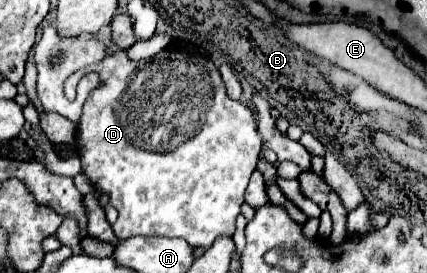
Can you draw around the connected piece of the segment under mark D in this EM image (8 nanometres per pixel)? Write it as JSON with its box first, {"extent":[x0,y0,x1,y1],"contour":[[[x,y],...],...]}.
{"extent":[65,50,263,248],"contour":[[[119,50],[119,52],[103,58],[103,62],[95,62],[91,66],[85,66],[79,72],[71,74],[71,78],[67,78],[67,82],[65,82],[65,96],[69,100],[75,98],[79,80],[85,74],[89,74],[89,72],[99,72],[101,74],[103,88],[95,88],[89,94],[89,98],[85,100],[83,114],[81,114],[79,124],[77,124],[75,142],[77,142],[79,158],[81,158],[81,164],[83,164],[83,174],[89,178],[89,182],[93,184],[95,190],[99,190],[99,192],[109,196],[111,206],[115,206],[117,212],[119,212],[119,218],[113,224],[115,236],[119,240],[125,240],[125,238],[131,238],[131,236],[177,236],[177,238],[185,238],[193,248],[197,248],[197,246],[209,248],[213,244],[213,240],[217,236],[221,236],[221,234],[233,236],[235,218],[239,216],[239,208],[245,202],[243,194],[245,194],[245,188],[247,188],[251,172],[257,166],[259,152],[263,148],[263,140],[261,140],[261,136],[259,136],[259,132],[255,128],[253,110],[247,104],[241,104],[241,102],[231,100],[227,96],[227,90],[225,90],[225,84],[221,80],[221,74],[219,74],[217,66],[211,60],[203,60],[203,58],[195,56],[195,54],[185,54],[185,52],[177,52],[177,50],[159,52],[151,60],[129,60],[127,54],[123,50]]]}

